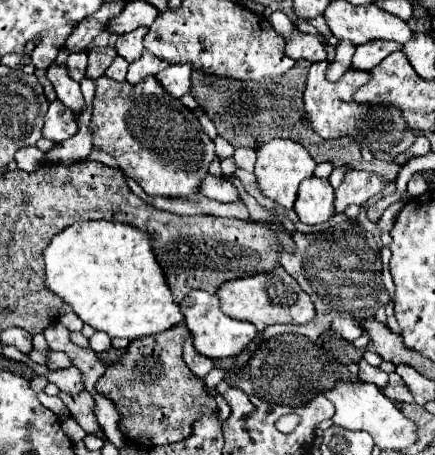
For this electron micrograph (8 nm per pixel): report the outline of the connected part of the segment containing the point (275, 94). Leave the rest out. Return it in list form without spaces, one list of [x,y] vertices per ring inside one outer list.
[[[298,60],[296,66],[278,78],[266,78],[266,80],[234,80],[224,76],[210,76],[204,72],[192,74],[192,88],[190,94],[198,102],[198,106],[208,114],[208,118],[214,122],[218,134],[228,140],[234,148],[258,148],[264,142],[270,142],[274,138],[288,138],[298,144],[302,144],[308,154],[320,164],[330,162],[334,168],[348,168],[348,170],[364,170],[366,162],[362,162],[360,148],[352,138],[336,138],[336,140],[324,140],[320,138],[304,112],[304,100],[302,92],[306,86],[306,72],[310,70],[310,62]]]

